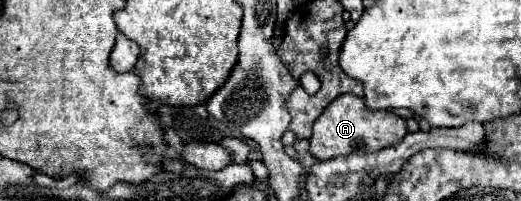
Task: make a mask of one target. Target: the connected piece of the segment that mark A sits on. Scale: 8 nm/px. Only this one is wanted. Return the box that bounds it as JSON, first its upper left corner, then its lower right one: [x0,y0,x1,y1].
[310,94,406,160]

